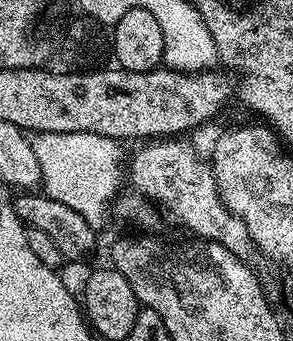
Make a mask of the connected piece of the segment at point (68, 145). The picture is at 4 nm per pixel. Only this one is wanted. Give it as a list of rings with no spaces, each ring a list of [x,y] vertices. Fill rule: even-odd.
[[[39,133],[33,139],[37,162],[41,167],[42,190],[49,197],[61,201],[61,205],[69,205],[69,209],[81,213],[85,221],[96,229],[102,229],[107,223],[107,214],[112,214],[113,204],[120,194],[119,169],[125,161],[125,155],[119,152],[120,140],[101,137],[97,133]]]

